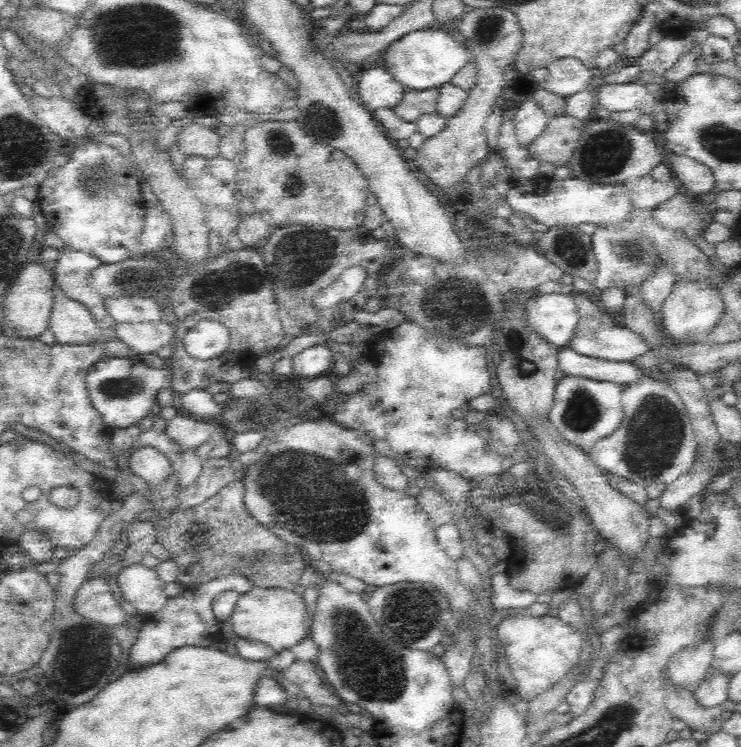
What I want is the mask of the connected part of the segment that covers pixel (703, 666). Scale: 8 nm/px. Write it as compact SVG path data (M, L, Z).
M702 640L696 646L682 648L668 660L668 676L674 686L696 688L702 682L702 676L708 676L710 662L714 658L714 648L710 640Z

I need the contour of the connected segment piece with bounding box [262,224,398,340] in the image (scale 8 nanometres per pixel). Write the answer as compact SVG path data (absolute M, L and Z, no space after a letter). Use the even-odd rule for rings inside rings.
M292 224L292 226L278 228L276 232L272 232L268 236L268 244L266 244L266 250L262 256L266 256L264 264L268 266L268 272L270 272L268 276L272 278L272 284L274 284L276 302L280 308L280 320L282 320L288 340L308 334L308 326L312 326L314 322L320 322L322 316L320 316L320 312L316 312L314 302L312 302L314 292L320 292L322 288L328 288L330 284L334 284L340 278L340 274L350 266L362 266L362 268L366 268L366 274L368 274L360 294L356 294L352 298L352 306L356 310L362 310L362 306L366 306L370 296L384 294L384 284L380 284L380 282L384 282L382 268L386 264L390 264L388 260L394 262L398 258L398 254L394 250L390 254L390 250L392 250L392 246L388 246L386 240L376 240L372 236L372 230L368 230L364 226L354 228L354 230L314 226L314 228L310 228L310 232L304 232L304 240L302 240L302 226ZM306 266L318 268L318 270L304 270Z

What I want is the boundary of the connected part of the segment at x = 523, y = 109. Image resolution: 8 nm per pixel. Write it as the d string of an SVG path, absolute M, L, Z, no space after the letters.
M528 98L526 102L520 104L512 124L514 124L514 134L520 146L530 146L546 128L546 112L544 108L540 108L532 98Z

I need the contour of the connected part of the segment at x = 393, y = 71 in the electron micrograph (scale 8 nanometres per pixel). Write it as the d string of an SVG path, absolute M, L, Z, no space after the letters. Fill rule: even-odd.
M422 28L392 42L386 48L386 54L382 54L382 58L386 60L386 70L398 84L402 84L406 90L412 88L416 92L422 92L448 84L452 76L466 62L470 62L470 50L462 40L454 40L454 36L450 36L442 28Z

